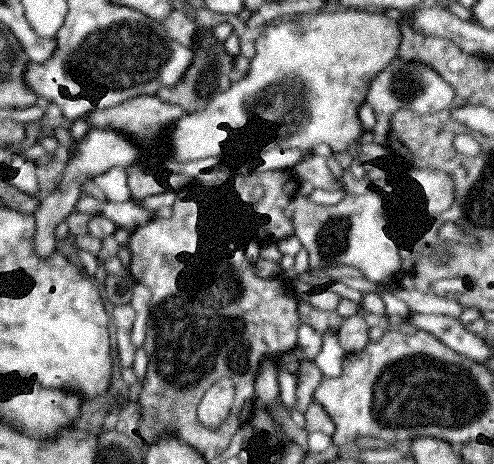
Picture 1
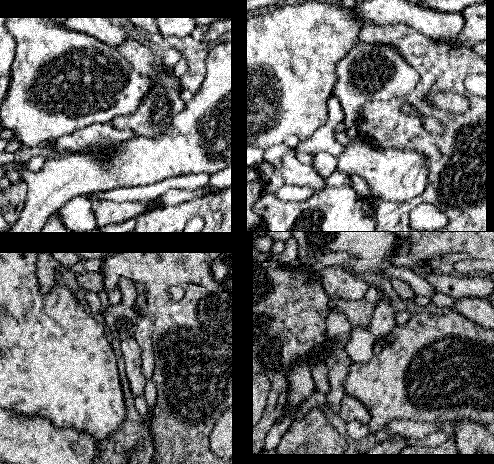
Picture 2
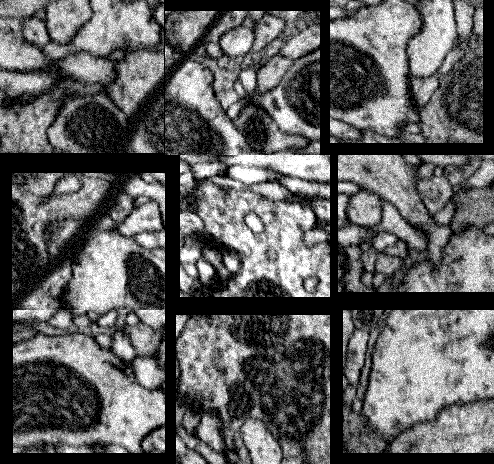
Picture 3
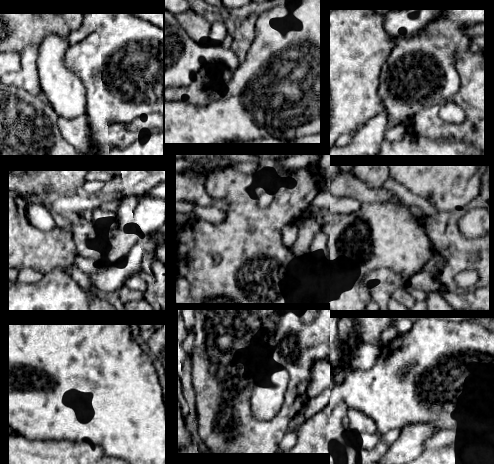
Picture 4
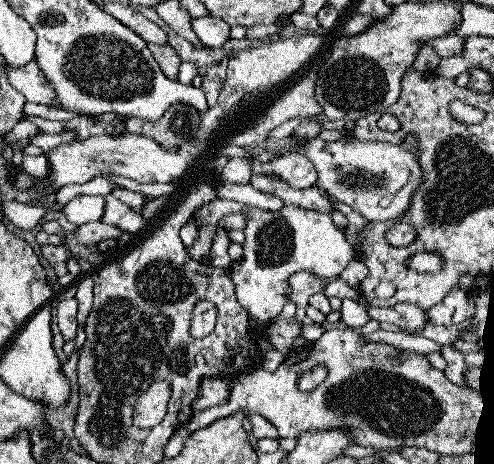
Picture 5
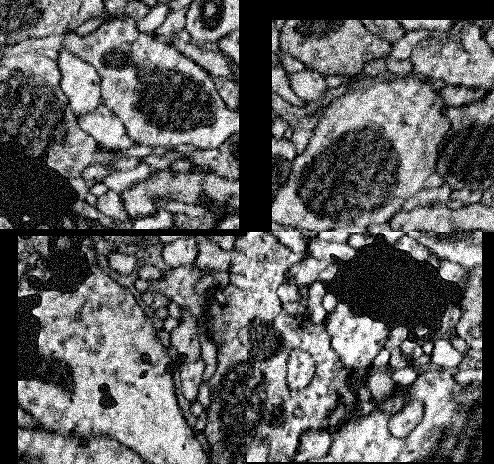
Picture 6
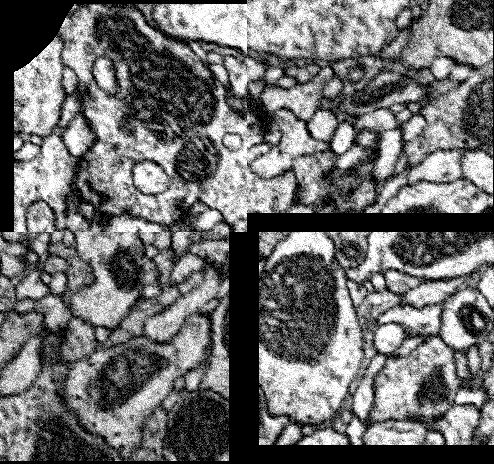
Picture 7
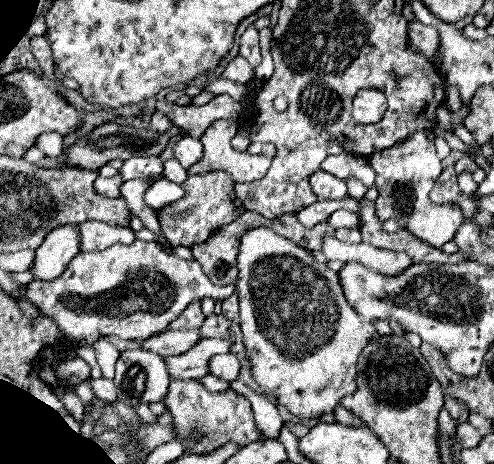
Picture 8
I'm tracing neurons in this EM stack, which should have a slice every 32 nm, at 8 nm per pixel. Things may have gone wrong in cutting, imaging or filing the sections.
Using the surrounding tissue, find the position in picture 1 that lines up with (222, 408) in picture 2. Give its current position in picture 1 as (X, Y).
(210, 380)

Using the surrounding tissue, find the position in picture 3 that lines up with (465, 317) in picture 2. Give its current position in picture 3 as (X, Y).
(34, 339)

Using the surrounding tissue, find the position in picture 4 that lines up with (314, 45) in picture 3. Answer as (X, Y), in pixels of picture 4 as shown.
(158, 25)

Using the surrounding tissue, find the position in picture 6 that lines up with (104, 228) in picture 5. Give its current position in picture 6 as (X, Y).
(199, 268)

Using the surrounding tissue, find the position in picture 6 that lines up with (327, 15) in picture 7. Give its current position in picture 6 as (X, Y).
(97, 322)

